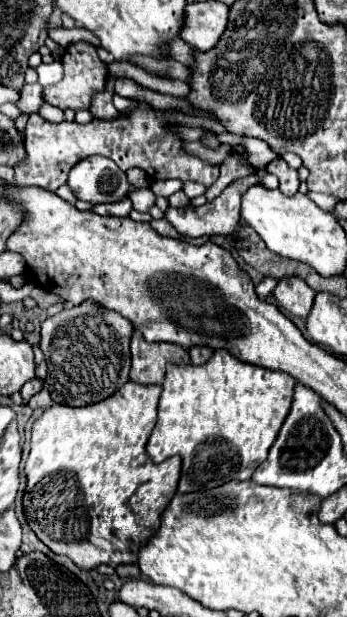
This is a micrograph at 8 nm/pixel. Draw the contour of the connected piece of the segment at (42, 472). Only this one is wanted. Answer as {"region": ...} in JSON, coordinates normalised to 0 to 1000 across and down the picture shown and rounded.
{"region":[[[372,616],[354,632],[274,658],[216,665],[205,658],[159,655],[95,687],[89,733],[72,752],[78,791],[66,830],[78,849],[147,895],[199,901],[239,924],[268,924],[291,914],[320,921],[395,914],[401,888],[452,862],[458,840],[504,804],[522,742],[493,739],[464,752],[447,752],[418,729],[424,710],[452,684],[458,639],[464,626],[412,626]]]}

